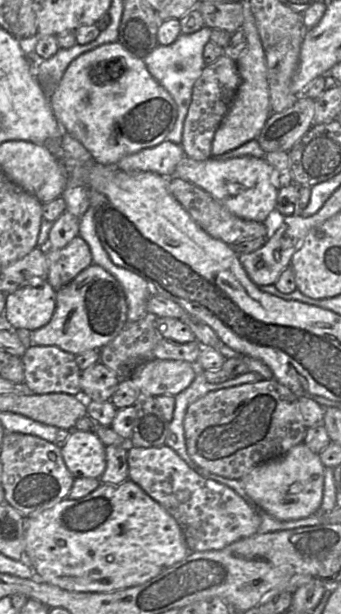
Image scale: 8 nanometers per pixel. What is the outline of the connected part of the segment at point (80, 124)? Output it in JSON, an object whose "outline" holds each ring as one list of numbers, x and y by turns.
{"outline":[[117,41,102,44,76,57,48,100,63,132,78,140,94,162,103,165,115,165,124,156,160,144,177,118,177,105,172,96,148,72,143,59,130,53]]}

